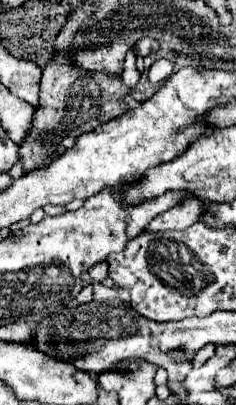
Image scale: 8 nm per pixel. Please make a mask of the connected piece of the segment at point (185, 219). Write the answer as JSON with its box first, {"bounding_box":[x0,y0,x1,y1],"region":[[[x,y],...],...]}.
{"bounding_box":[148,196,206,232],"region":[[[184,196],[176,206],[166,210],[164,214],[156,216],[148,224],[148,232],[164,232],[164,230],[186,230],[188,226],[196,224],[202,216],[206,206],[194,198],[194,196]]]}

